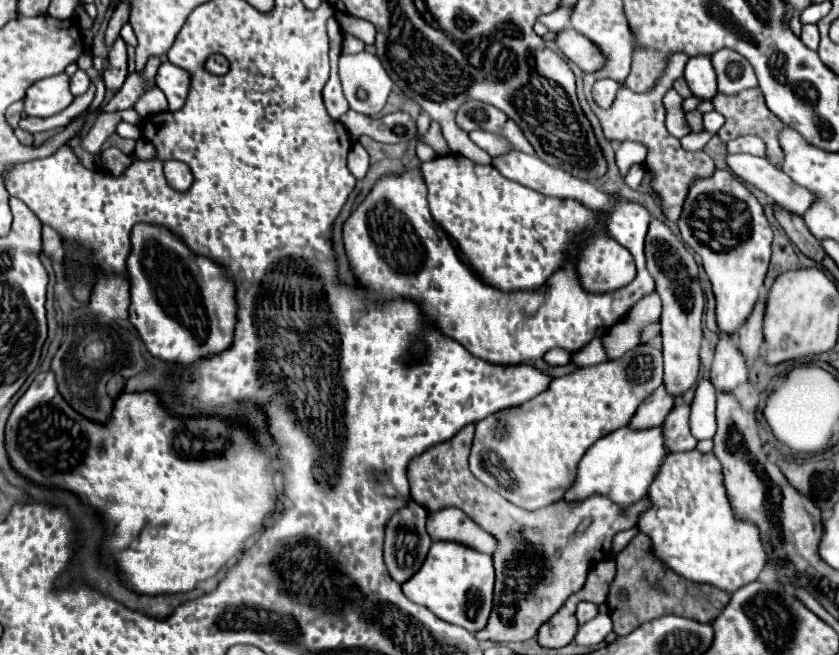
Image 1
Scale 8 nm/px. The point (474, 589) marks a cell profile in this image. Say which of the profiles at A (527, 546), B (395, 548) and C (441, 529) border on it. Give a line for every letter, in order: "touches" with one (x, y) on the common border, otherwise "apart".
A: touches (493, 594)
B: touches (420, 566)
C: touches (464, 544)

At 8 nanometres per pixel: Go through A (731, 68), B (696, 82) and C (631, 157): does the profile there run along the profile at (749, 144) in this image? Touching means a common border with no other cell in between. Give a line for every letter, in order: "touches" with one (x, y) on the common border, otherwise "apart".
A: apart
B: apart
C: apart

